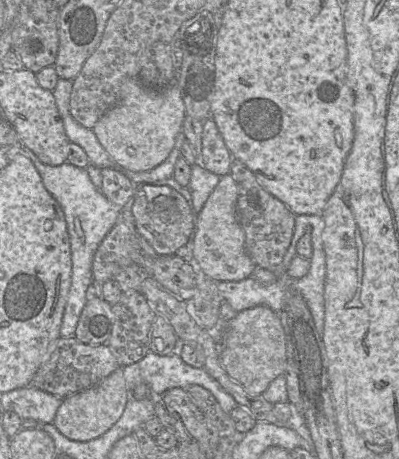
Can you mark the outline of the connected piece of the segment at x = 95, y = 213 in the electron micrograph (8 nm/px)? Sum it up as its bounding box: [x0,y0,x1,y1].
[27,154,121,337]

